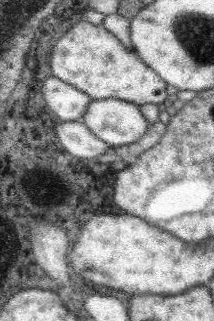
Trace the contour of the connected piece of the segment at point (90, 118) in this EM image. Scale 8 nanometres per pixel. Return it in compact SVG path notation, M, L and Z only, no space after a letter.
M116 98L93 99L82 122L114 147L136 143L150 125L139 105Z

